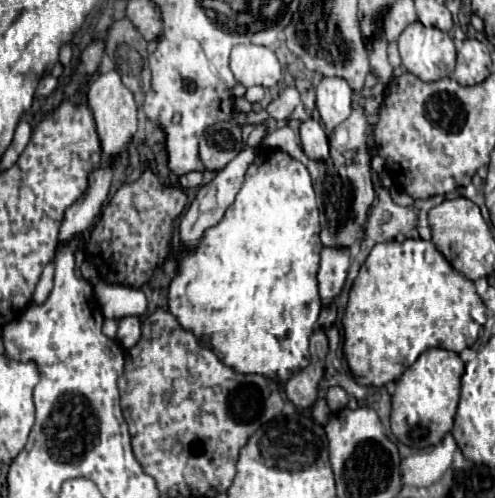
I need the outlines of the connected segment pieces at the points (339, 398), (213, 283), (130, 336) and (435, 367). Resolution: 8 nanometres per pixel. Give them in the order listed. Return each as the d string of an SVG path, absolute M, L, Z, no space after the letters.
M330 387L325 399L328 401L328 407L330 407L332 413L338 413L348 403L348 395L346 395L346 391L342 387Z
M258 149L258 157L246 171L244 185L224 219L206 229L194 253L180 255L178 275L168 289L168 309L184 329L192 331L234 371L286 381L310 363L308 337L322 307L316 281L320 249L318 205L306 167L282 151Z
M124 317L118 321L118 335L116 339L122 343L124 349L134 347L134 343L138 343L140 339L140 319L138 317Z
M426 349L416 359L416 363L402 373L402 377L396 381L396 393L392 395L390 415L390 427L398 441L410 447L426 447L430 445L430 441L434 447L442 441L442 437L452 429L454 423L462 373L462 359L446 349Z

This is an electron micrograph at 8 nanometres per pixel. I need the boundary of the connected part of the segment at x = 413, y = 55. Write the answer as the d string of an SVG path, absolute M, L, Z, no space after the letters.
M416 21L398 39L402 65L422 81L438 81L454 73L456 47L448 33Z

